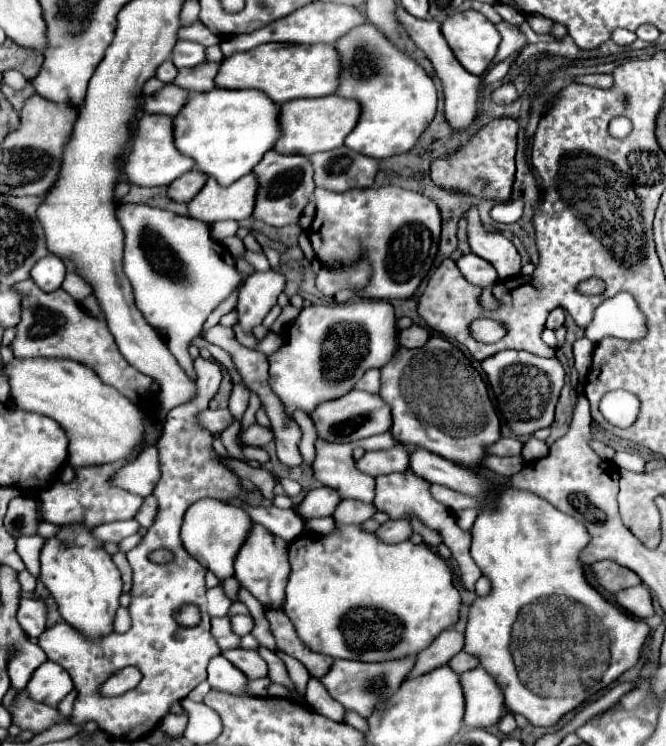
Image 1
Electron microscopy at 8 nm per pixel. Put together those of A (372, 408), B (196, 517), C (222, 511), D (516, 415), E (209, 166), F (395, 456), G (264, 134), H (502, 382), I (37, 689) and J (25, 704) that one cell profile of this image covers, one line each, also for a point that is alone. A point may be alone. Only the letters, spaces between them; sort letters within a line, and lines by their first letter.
A
B C
D H
E G
F
I
J

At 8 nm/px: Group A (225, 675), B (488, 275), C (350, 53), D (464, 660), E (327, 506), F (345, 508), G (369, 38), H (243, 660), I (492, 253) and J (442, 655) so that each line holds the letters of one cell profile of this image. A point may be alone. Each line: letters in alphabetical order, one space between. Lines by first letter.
A
B
C G
D
E
F
H
I
J

